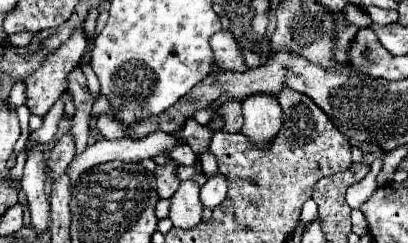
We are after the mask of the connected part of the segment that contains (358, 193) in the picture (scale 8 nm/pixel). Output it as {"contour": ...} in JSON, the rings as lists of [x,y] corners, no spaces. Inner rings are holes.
{"contour":[[[375,158],[373,164],[371,164],[369,174],[363,180],[359,180],[357,184],[353,184],[347,189],[345,198],[352,209],[361,208],[361,204],[367,202],[371,198],[371,194],[379,188],[375,178],[381,172],[381,168],[383,168],[383,158]]]}

